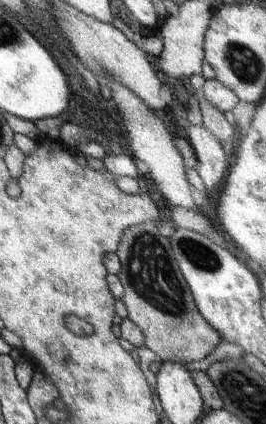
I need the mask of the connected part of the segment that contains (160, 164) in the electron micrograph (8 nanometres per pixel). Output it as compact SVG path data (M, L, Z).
M104 77L98 79L102 84L103 90L108 91L120 112L124 127L126 127L128 145L132 149L134 159L142 161L149 169L147 180L150 185L154 185L168 203L173 206L183 207L184 209L194 210L195 212L198 211L196 209L198 206L193 204L190 190L188 190L183 159L176 149L168 130L164 128L164 124L154 115L154 111L146 108L144 103L136 95L132 94L127 87L116 83L114 79L105 79Z

